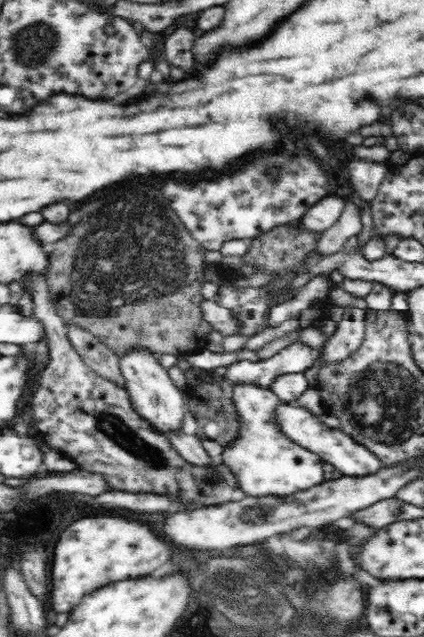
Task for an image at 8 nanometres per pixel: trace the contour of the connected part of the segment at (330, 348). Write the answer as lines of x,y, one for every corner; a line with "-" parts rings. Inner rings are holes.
345,307
344,315
338,322
335,333
326,339
321,360
304,373
311,387
317,386
316,377
321,365
348,358
361,346
365,334
365,314
365,310

